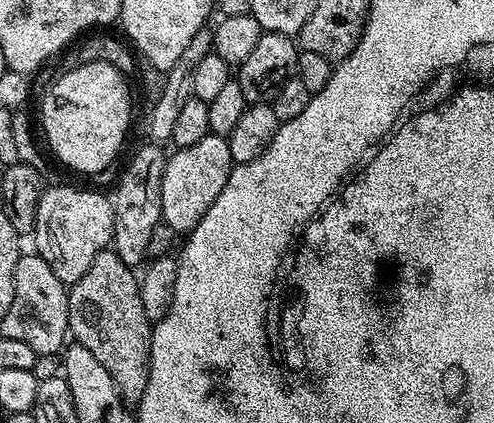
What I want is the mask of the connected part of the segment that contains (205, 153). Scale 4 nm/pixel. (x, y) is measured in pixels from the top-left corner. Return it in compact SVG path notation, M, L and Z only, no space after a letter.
M209 132L202 139L196 140L191 146L184 146L173 151L175 154L165 159L164 165L161 167L162 179L156 182L156 190L158 186L157 205L162 205L161 221L166 223L175 232L189 232L193 230L204 216L204 212L208 212L208 208L216 200L216 196L220 194L224 188L224 184L228 184L228 176L232 169L230 161L230 145L225 137L222 138L215 132Z

